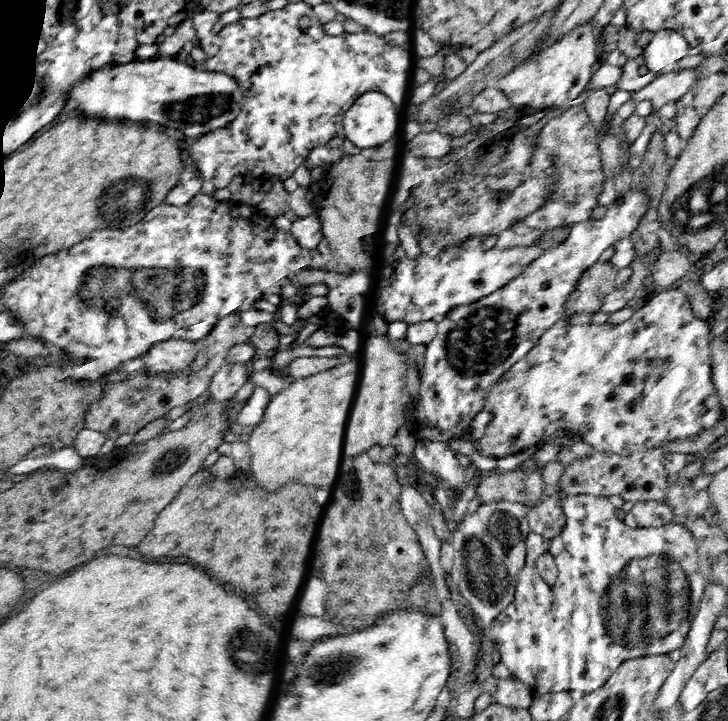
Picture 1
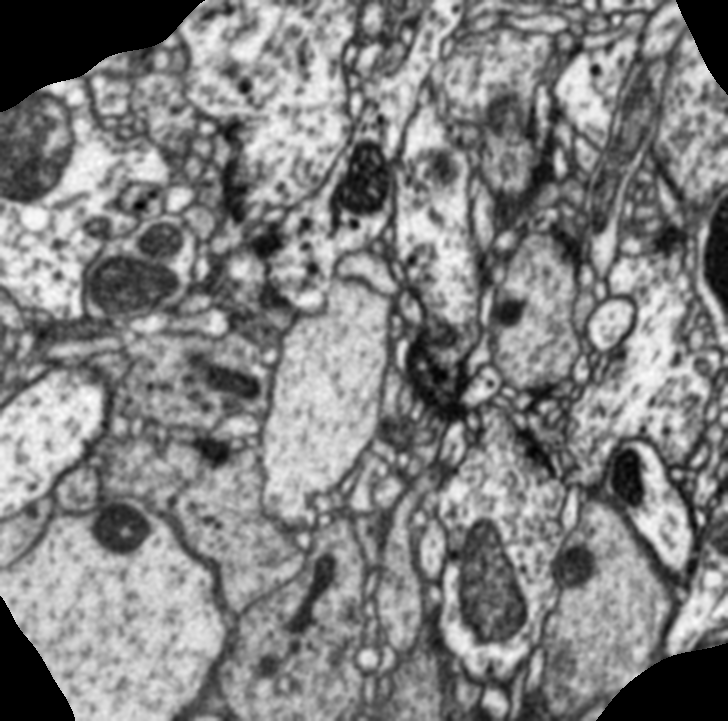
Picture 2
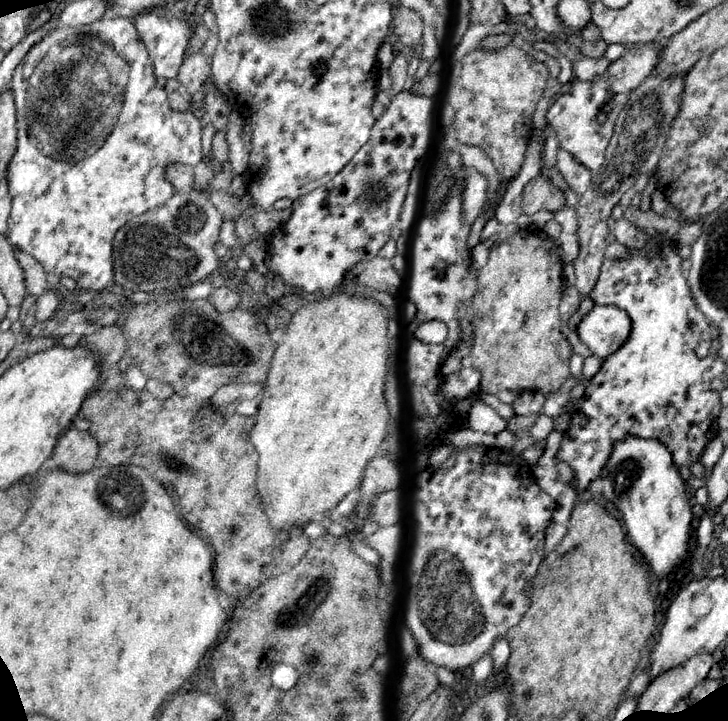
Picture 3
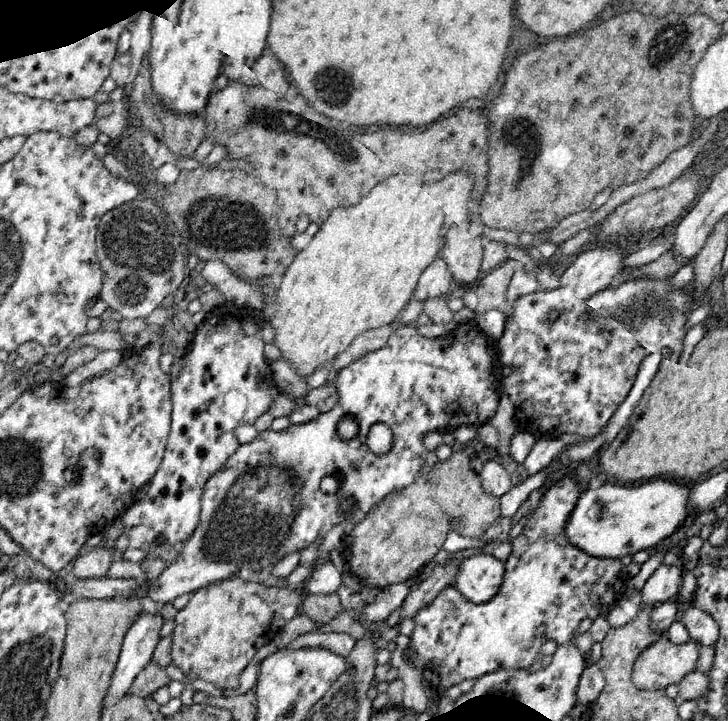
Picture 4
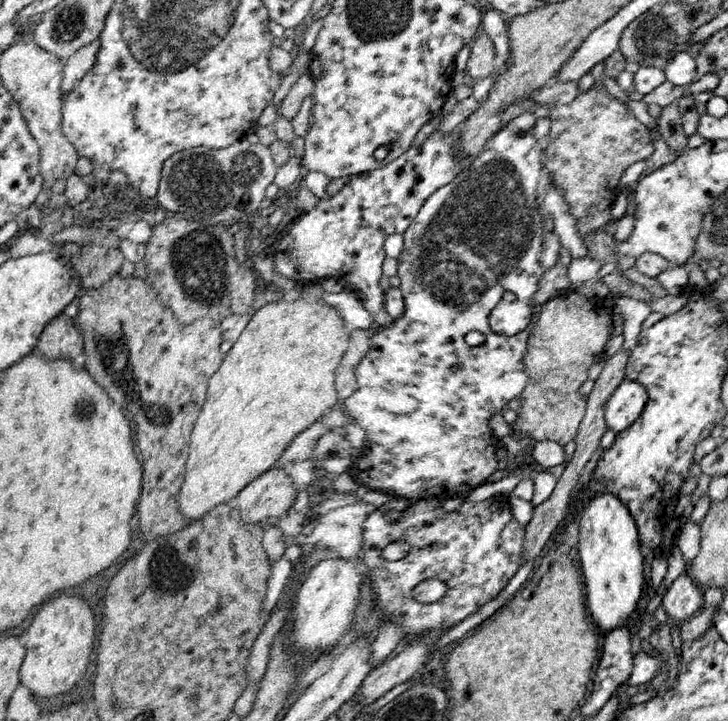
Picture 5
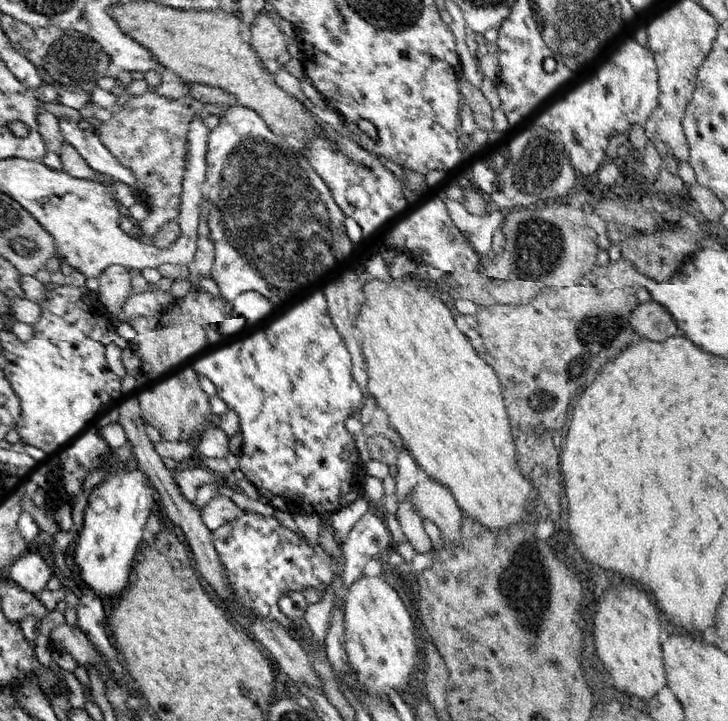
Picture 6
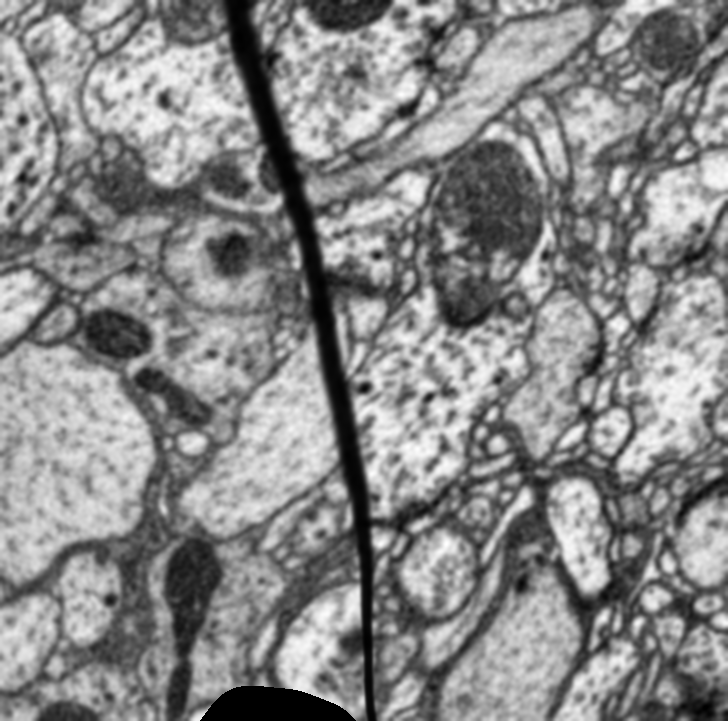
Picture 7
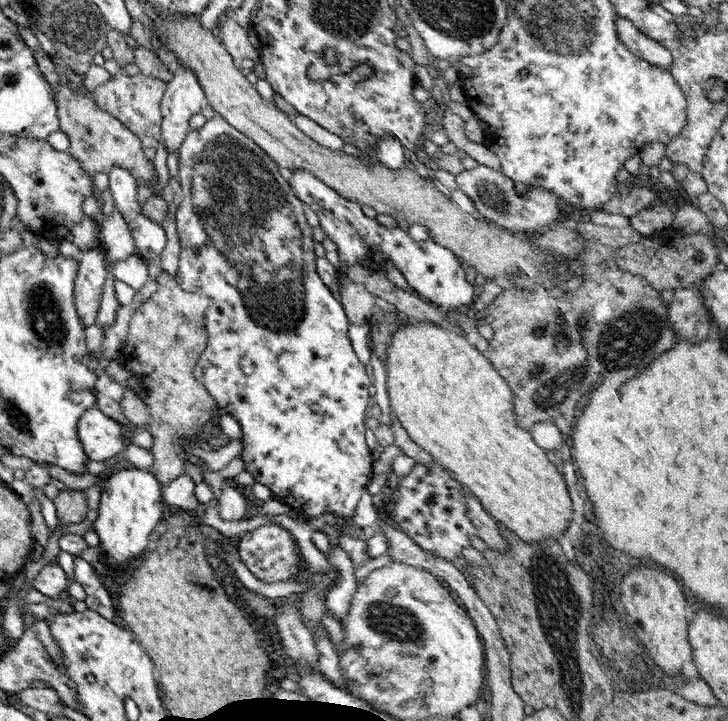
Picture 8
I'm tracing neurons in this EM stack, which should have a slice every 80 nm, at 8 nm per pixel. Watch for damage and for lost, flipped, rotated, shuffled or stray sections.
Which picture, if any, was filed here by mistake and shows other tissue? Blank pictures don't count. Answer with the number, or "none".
none

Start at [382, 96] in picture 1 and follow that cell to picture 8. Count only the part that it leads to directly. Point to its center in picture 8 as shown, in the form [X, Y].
[101, 438]

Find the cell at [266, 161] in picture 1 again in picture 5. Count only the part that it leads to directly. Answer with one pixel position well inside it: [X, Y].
[681, 355]

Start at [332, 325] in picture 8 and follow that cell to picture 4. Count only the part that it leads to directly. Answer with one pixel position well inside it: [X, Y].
[267, 503]

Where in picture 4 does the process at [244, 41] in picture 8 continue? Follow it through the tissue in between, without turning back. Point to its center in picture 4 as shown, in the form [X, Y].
[94, 564]

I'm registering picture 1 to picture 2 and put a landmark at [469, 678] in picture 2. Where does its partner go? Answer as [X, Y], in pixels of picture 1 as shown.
[52, 337]

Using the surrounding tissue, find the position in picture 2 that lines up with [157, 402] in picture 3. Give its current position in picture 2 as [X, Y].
[154, 434]

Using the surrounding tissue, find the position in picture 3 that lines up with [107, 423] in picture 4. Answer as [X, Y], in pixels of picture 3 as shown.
[292, 124]

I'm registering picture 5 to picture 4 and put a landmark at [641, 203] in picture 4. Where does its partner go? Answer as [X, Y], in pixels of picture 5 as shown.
[278, 659]

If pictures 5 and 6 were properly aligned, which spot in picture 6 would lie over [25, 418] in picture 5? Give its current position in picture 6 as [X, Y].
[684, 395]

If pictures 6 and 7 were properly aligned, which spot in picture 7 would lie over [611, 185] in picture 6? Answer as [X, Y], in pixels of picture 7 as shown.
[139, 202]

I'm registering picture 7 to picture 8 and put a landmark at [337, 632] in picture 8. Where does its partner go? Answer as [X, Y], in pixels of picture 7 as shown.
[380, 656]

